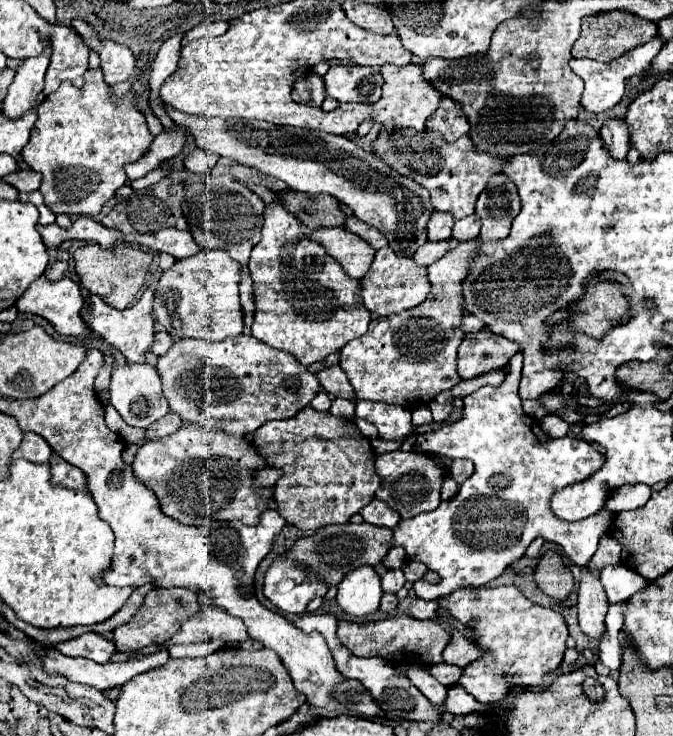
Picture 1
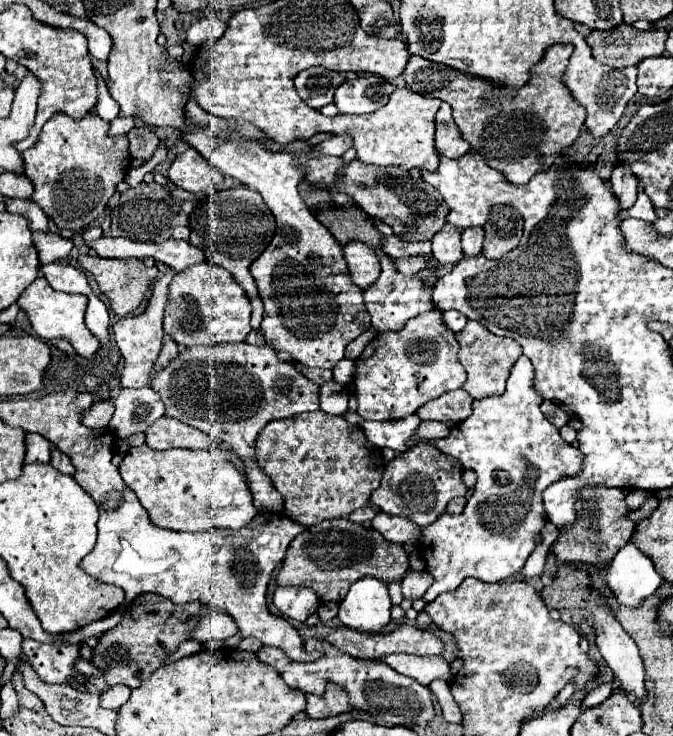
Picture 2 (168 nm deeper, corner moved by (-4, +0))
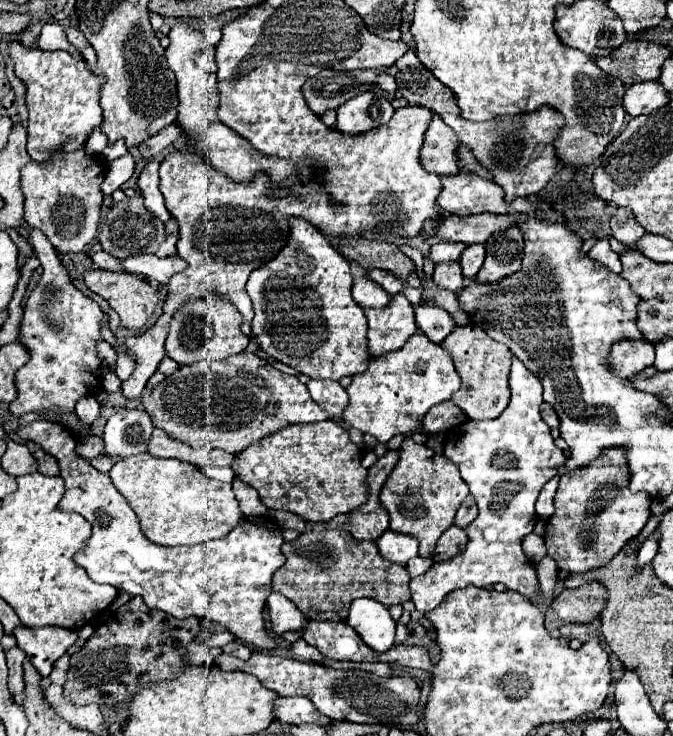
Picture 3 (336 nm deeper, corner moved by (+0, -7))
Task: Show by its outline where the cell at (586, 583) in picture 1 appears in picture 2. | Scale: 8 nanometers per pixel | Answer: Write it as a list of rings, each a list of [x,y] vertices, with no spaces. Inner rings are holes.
[[[596,607],[594,609],[594,619],[596,619],[596,645],[604,657],[604,661],[608,663],[608,667],[612,669],[616,681],[620,683],[620,689],[626,695],[632,695],[636,699],[636,703],[646,701],[646,687],[644,687],[644,663],[642,657],[638,653],[636,643],[628,637],[628,633],[620,627],[620,623],[616,621],[616,617],[606,609],[606,607]]]

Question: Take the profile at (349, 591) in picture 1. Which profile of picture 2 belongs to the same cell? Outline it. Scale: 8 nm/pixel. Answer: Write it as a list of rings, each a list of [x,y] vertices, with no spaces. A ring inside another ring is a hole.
[[[364,577],[356,581],[344,601],[340,603],[338,619],[352,629],[364,633],[382,633],[390,623],[390,597],[384,583],[374,577]]]

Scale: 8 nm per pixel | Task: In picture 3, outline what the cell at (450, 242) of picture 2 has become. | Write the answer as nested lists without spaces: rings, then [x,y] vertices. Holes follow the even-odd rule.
[[[440,262],[434,266],[434,282],[440,288],[458,292],[466,286],[464,276],[462,276],[462,268],[458,262]]]

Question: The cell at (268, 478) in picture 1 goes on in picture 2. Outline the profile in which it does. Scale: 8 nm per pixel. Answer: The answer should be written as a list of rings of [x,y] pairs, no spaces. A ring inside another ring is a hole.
[[[246,341],[242,343],[222,343],[222,345],[214,345],[214,347],[188,347],[184,349],[176,361],[172,361],[168,367],[164,367],[154,379],[152,379],[152,389],[156,389],[156,393],[160,393],[160,399],[164,401],[166,407],[166,417],[174,417],[194,429],[204,431],[206,435],[212,435],[214,439],[220,439],[224,443],[228,443],[236,453],[240,453],[240,457],[246,463],[246,475],[248,475],[248,487],[250,493],[254,497],[254,505],[260,511],[282,511],[282,497],[280,493],[274,489],[272,481],[264,475],[264,471],[260,471],[260,467],[256,465],[254,459],[254,443],[256,443],[256,435],[274,419],[286,419],[286,417],[294,417],[306,411],[318,411],[318,385],[312,383],[310,379],[306,379],[292,363],[282,361],[280,355],[270,347],[256,347],[250,345]]]

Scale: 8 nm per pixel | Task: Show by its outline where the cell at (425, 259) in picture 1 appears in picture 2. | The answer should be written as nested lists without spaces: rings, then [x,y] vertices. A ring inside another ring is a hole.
[[[404,257],[404,259],[394,259],[394,263],[396,263],[396,269],[400,271],[400,273],[404,273],[404,275],[416,275],[420,269],[424,269],[426,265],[428,265],[428,261],[426,259],[422,259],[422,257]]]

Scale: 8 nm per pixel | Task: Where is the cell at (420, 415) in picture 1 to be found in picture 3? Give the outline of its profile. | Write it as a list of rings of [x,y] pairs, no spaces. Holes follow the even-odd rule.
[[[452,400],[440,402],[424,414],[420,428],[426,434],[436,434],[436,432],[442,432],[442,430],[450,430],[458,424],[460,416],[462,416],[462,410],[456,408],[456,404]]]

